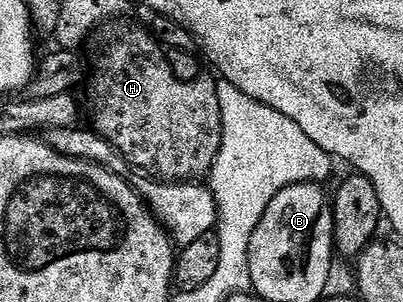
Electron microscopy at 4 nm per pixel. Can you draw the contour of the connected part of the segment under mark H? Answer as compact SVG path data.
M130 18L113 19L110 22L105 22L96 27L90 33L89 47L91 45L91 59L89 57L89 86L91 85L91 103L95 106L95 112L92 113L91 119L93 130L105 141L109 141L115 146L115 150L127 159L127 162L132 168L140 167L143 171L148 171L156 180L164 183L190 183L192 181L203 181L210 176L214 169L214 163L218 161L218 153L222 147L222 115L221 105L218 103L218 89L216 80L201 77L192 83L185 81L177 81L177 77L173 73L173 69L167 60L167 51L150 30L145 26L142 27L139 23L133 23Z

